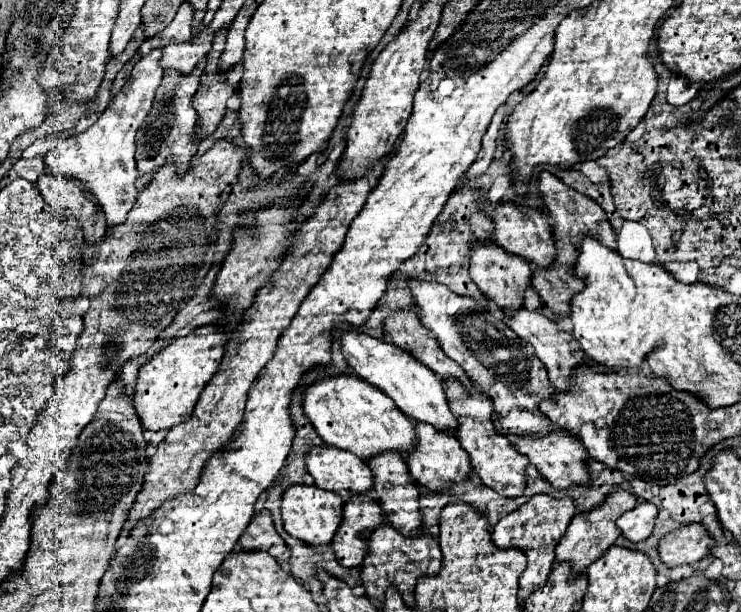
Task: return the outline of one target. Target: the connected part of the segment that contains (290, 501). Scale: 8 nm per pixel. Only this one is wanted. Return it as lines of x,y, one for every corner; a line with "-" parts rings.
290,485
280,499
284,529
308,545
328,545
342,519
344,499
334,491
322,491
316,485

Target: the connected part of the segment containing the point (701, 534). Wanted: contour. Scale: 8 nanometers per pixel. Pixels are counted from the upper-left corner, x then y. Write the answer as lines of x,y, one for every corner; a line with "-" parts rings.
688,523
668,535
662,537
658,551
660,559
668,567
676,567
682,563
696,563
712,553
714,537
702,527
702,523

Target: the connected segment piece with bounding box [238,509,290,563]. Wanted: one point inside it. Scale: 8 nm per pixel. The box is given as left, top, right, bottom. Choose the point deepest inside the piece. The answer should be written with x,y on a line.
260,534

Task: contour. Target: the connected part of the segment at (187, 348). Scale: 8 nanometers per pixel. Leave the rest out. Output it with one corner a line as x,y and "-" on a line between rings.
214,324
196,328
192,332
194,333
186,337
172,339
170,345
152,355
148,363
140,367
134,393
134,407
142,427
148,431
170,429
186,421
192,415
202,389
218,369
218,363
224,355
224,345
230,337
220,333
222,331

